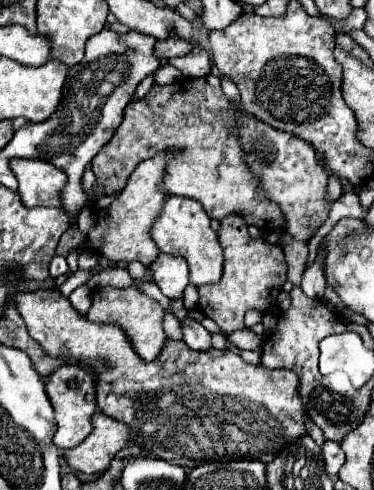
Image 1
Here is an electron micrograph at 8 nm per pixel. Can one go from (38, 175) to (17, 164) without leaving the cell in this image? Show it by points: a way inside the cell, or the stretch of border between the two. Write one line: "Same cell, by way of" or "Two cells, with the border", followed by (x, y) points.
Same cell, by way of (39, 173)

